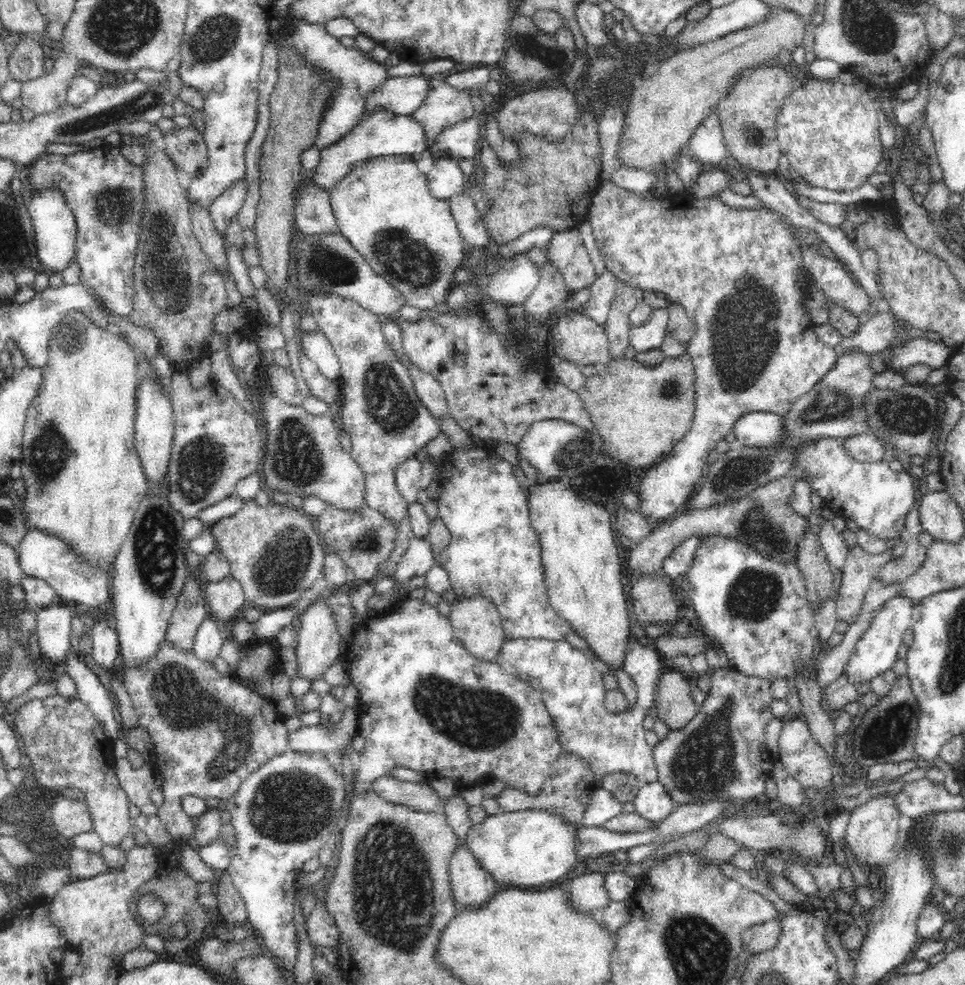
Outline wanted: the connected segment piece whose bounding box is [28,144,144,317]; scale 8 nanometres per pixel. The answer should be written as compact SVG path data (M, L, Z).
M102 144L99 148L76 152L76 154L42 154L36 162L32 162L28 170L28 178L32 192L42 189L62 189L66 203L70 205L78 227L75 242L75 258L81 269L81 282L103 299L104 305L118 316L126 316L132 312L135 296L135 258L137 238L140 236L140 220L143 213L144 197L143 171L139 166L130 163L120 153L120 146Z

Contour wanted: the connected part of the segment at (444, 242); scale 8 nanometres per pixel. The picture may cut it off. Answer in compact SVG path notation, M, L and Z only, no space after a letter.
M413 155L368 157L367 159L358 161L353 166L353 169L350 172L347 172L328 191L330 193L330 205L332 205L332 211L334 211L334 217L336 217L336 223L341 236L350 241L350 244L358 251L358 253L368 261L368 264L374 269L374 272L385 277L388 281L391 281L392 285L404 295L406 304L420 309L430 309L436 308L436 306L442 306L442 304L446 302L447 294L455 285L453 279L454 272L464 263L467 250L464 242L462 242L459 226L456 225L456 221L454 220L449 199L440 199L431 195L427 174L422 173L418 169L416 161L417 156Z

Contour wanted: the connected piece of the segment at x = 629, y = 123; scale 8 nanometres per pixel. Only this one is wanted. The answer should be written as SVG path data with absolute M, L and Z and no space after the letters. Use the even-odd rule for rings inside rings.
M772 6L769 8L771 8L771 14L764 23L732 32L689 49L677 51L676 56L669 56L668 60L659 62L648 74L643 76L642 84L632 90L628 110L625 114L625 125L617 146L617 168L628 167L654 171L658 166L672 164L681 151L686 151L693 132L704 120L704 117L716 110L721 98L728 96L729 88L732 88L732 80L742 67L760 61L778 59L782 48L791 53L798 45L802 45L804 34L806 34L806 18L786 9Z

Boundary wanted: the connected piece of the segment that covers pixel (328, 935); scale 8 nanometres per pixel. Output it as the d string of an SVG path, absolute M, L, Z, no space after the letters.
M316 906L306 920L306 932L313 945L328 948L338 948L341 938L335 917L324 906Z

